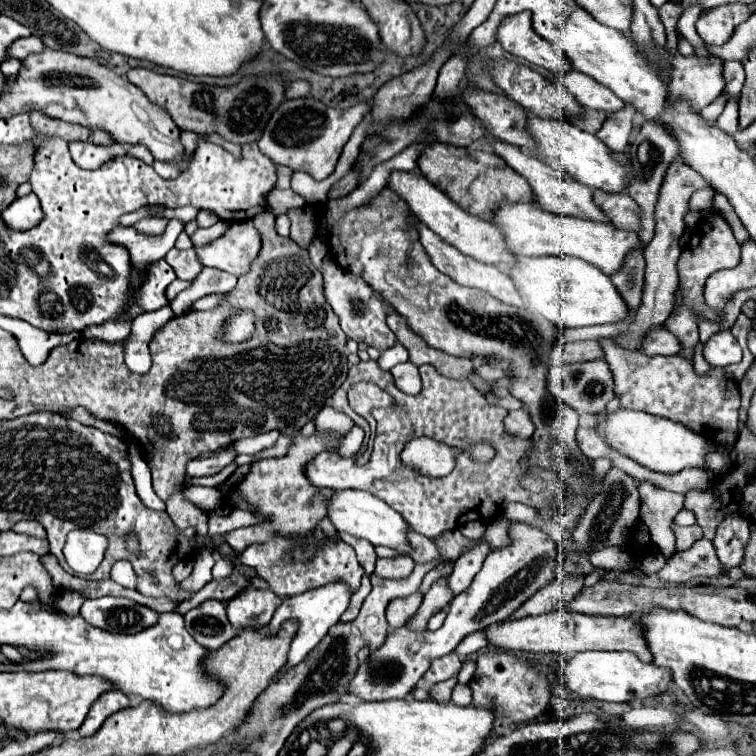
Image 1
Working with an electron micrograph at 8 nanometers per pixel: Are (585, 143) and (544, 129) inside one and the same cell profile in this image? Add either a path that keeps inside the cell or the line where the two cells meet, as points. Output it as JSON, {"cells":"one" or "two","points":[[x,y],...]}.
{"cells":"one","points":[[565,138]]}

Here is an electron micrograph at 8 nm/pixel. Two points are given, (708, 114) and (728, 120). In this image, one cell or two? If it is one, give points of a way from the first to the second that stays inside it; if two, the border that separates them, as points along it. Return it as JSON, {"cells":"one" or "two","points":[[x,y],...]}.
{"cells":"two","points":[[715,123],[717,121],[717,118],[719,118],[719,116],[721,116],[721,114],[723,113],[725,106],[728,104],[728,99]]}

